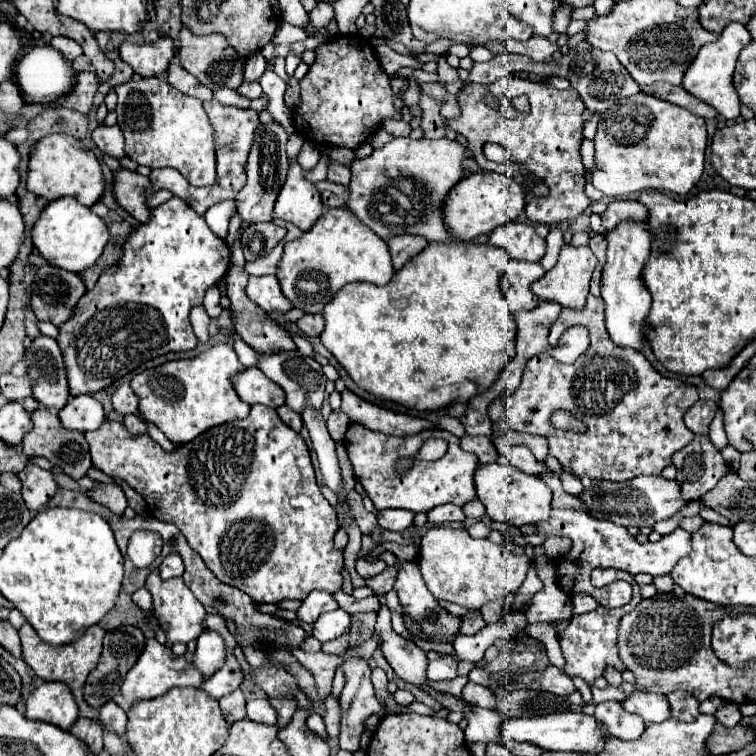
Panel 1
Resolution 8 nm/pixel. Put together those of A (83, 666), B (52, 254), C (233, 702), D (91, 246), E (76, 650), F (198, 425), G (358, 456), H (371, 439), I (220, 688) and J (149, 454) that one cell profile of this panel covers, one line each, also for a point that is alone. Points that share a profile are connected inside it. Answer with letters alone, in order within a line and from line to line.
A E
B D
C
F
G H
I
J

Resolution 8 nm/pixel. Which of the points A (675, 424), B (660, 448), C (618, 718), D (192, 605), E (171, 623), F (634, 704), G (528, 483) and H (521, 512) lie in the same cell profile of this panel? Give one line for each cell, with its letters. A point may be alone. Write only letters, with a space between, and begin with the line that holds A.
A B
C
D E
F
G H

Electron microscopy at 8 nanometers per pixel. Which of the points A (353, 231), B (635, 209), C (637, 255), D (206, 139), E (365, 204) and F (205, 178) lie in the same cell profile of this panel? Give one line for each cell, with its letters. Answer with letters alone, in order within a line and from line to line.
A
B
C
D F
E

